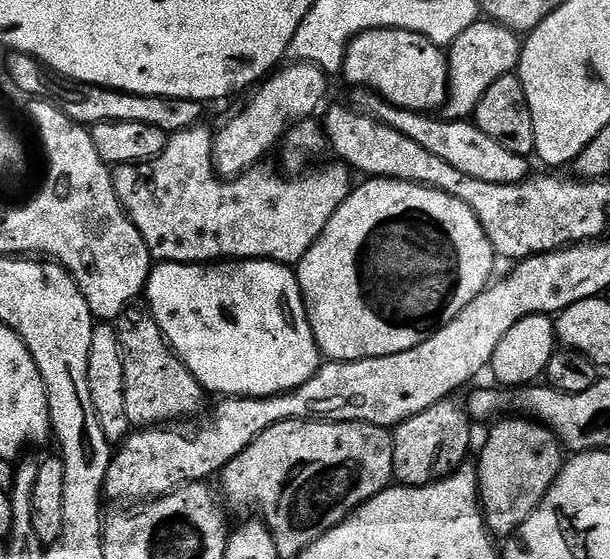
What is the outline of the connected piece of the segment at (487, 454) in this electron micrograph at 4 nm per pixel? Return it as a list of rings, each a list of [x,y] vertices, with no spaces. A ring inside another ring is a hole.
[[[502,417],[490,427],[493,428],[489,440],[481,447],[481,460],[475,463],[477,490],[490,532],[497,537],[508,537],[535,513],[551,489],[563,466],[563,448],[548,427],[531,419]]]

